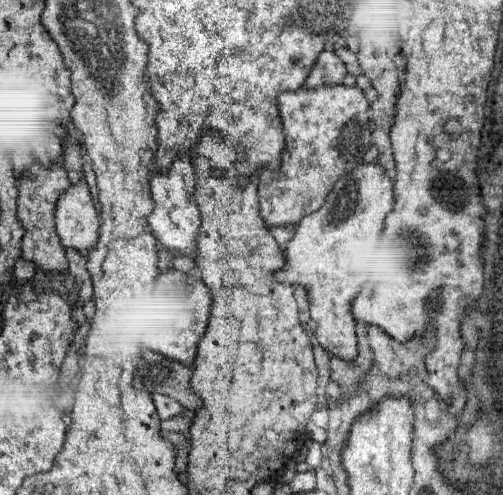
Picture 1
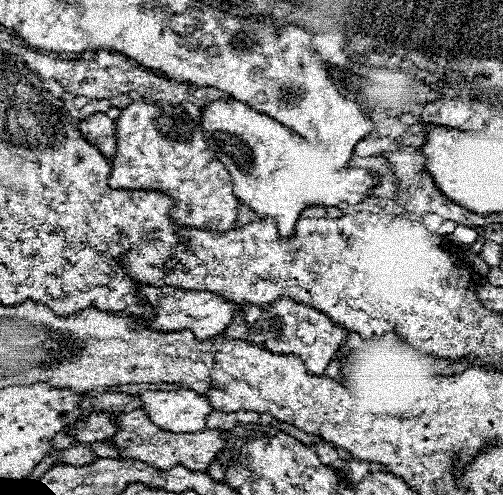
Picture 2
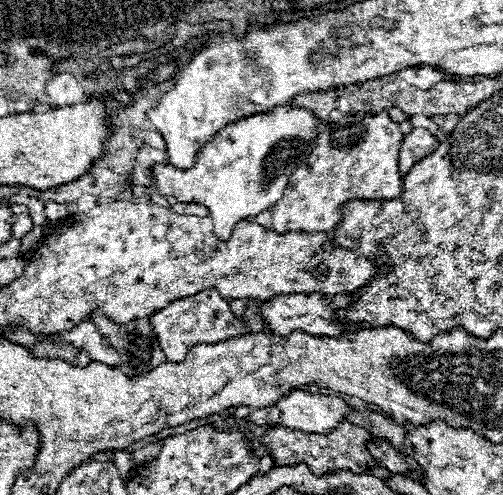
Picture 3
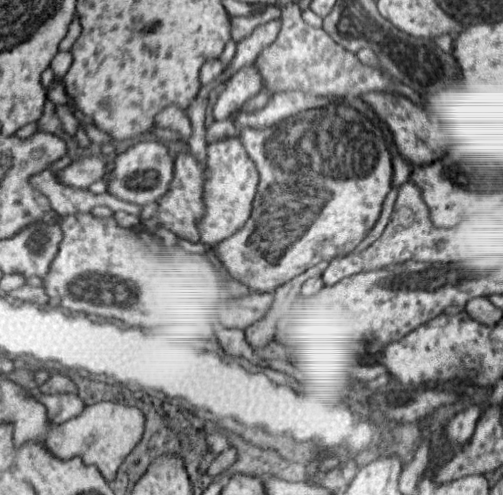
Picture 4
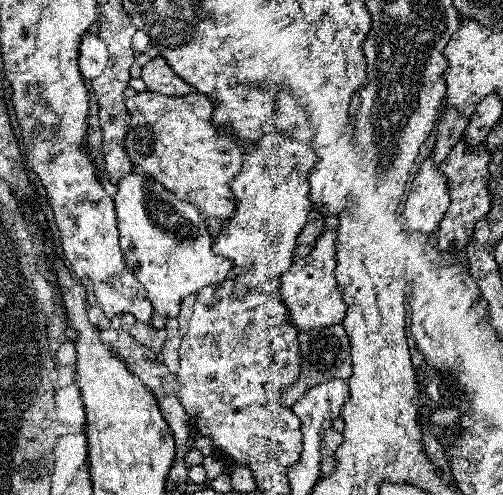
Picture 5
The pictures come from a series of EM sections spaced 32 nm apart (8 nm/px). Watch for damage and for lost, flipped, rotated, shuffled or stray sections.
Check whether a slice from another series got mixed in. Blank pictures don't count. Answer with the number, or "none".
4

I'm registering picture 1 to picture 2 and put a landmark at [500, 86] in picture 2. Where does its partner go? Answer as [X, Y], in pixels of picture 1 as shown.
[468, 450]

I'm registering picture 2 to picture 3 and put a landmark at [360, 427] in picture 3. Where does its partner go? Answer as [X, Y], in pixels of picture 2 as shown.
[121, 412]

